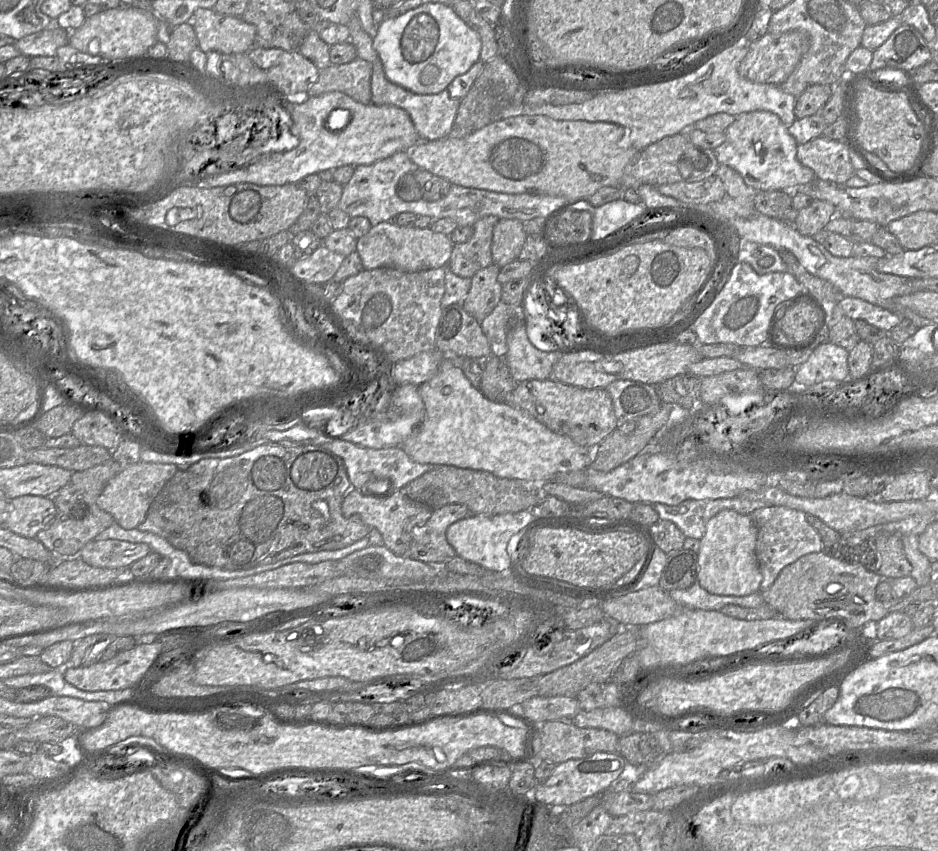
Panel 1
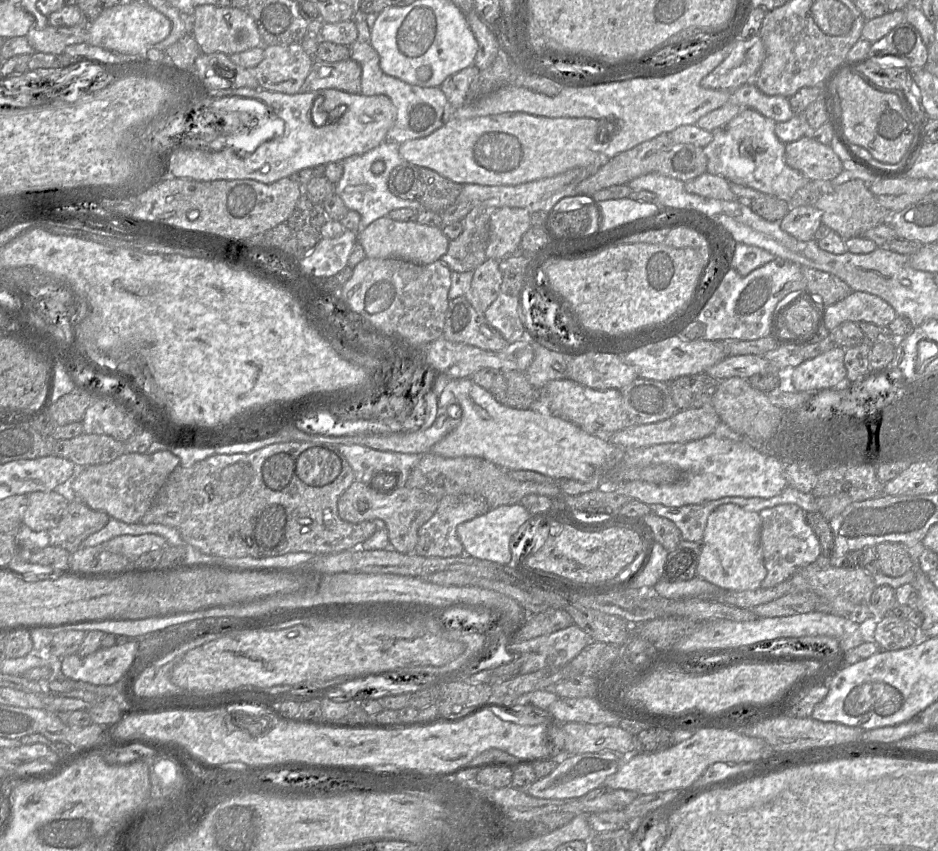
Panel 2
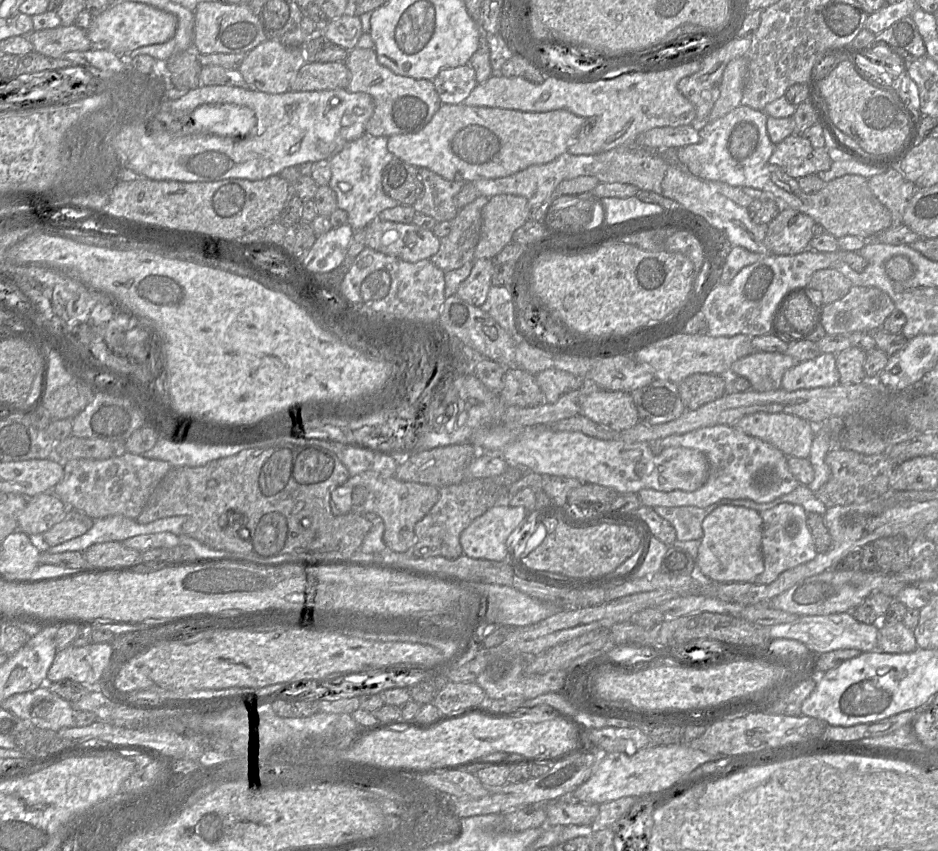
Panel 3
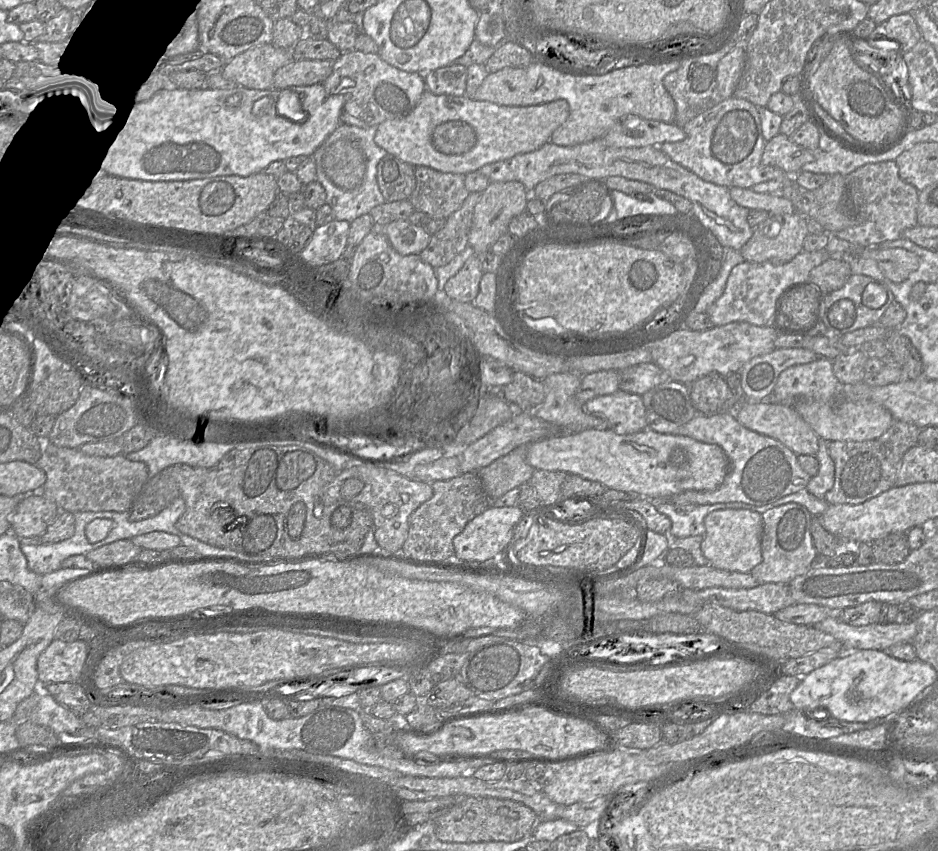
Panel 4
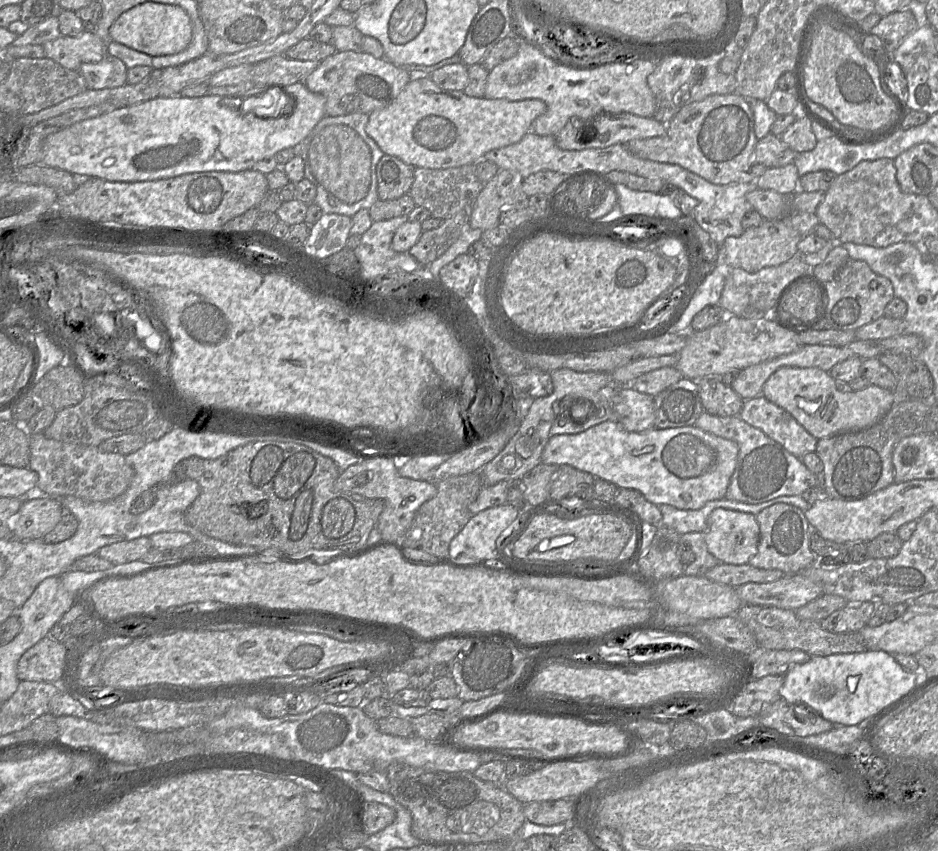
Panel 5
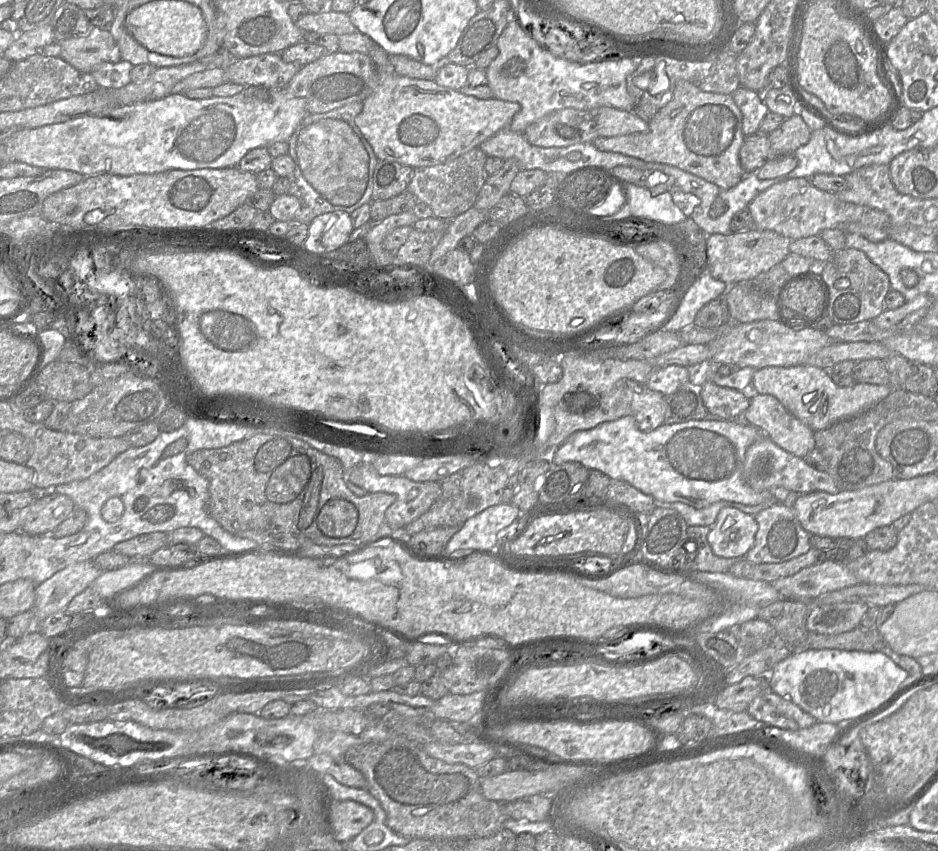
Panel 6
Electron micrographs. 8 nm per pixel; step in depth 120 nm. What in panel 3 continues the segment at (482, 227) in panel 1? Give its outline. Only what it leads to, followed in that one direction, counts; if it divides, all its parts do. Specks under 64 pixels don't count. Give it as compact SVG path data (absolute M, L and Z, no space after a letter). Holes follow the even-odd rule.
M480 195L473 202L458 210L452 220L450 233L440 239L440 247L430 261L444 272L474 262L474 251L481 234L482 209L489 197Z

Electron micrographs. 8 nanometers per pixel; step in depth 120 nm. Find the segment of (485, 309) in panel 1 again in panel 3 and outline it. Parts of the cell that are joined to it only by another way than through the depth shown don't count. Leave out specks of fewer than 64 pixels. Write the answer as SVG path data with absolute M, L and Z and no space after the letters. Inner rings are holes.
M475 259L469 276L461 282L456 295L471 305L481 307L485 303L492 285L492 275L492 259Z

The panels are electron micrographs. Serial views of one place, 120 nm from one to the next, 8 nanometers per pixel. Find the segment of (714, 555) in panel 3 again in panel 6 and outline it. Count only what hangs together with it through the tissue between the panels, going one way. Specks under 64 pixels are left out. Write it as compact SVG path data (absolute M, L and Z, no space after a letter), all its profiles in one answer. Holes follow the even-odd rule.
M723 508L710 527L707 541L718 557L745 557L754 544L757 530L754 516L735 508Z

